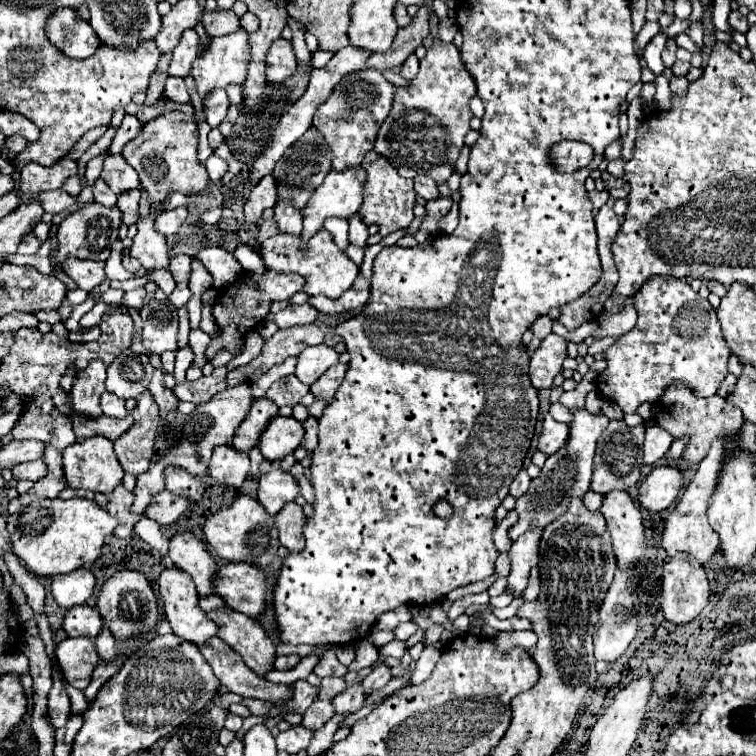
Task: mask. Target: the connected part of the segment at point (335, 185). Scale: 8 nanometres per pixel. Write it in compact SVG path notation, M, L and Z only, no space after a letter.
M361 166L351 168L351 170L329 170L329 174L325 176L323 184L313 192L313 196L309 198L307 206L303 208L303 232L301 232L301 244L307 244L309 238L319 232L323 228L323 220L327 216L339 216L339 218L351 218L361 202L363 202L363 186L365 186L367 174Z

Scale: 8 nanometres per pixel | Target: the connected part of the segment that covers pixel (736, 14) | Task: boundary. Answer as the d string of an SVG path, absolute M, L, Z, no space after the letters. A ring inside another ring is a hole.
M738 10L731 11L728 21L730 26L733 26L735 30L739 30L739 32L747 32L747 30L749 30L747 16L743 16Z

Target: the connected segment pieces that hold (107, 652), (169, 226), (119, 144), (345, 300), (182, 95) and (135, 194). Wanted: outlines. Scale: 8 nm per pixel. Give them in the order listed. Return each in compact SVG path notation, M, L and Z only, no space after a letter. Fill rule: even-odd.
M101 628L101 634L97 634L95 648L97 648L99 658L103 658L103 660L115 658L115 638L109 634L107 628Z
M177 206L177 208L171 208L171 210L165 210L157 220L155 220L155 228L165 234L165 236L171 236L179 230L179 226L185 222L187 218L187 208L183 206Z
M127 114L127 116L123 118L121 126L117 128L117 134L115 134L115 138L113 138L113 144L109 146L109 154L121 156L123 146L125 146L129 140L133 140L133 138L141 132L141 128L143 128L143 122L139 122L135 116Z
M359 274L353 286L337 300L331 300L327 296L315 296L309 302L323 314L343 314L343 312L349 312L351 308L365 306L367 300L369 300L369 280L363 278L363 274Z
M169 76L165 82L165 94L169 100L173 100L177 104L189 104L191 102L191 96L189 96L189 90L187 90L183 78Z
M129 190L129 192L121 194L117 206L123 214L123 224L127 224L127 226L135 224L139 218L139 190Z

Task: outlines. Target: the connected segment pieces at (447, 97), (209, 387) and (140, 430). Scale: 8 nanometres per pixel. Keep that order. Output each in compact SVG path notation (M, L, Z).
M435 36L425 58L421 60L417 78L405 92L403 88L397 88L391 116L387 116L379 128L375 152L389 158L389 162L405 178L425 174L435 182L447 182L455 170L453 166L459 150L463 148L463 138L471 130L469 120L473 114L469 110L469 100L475 94L477 88L465 70L459 50Z
M215 368L211 376L202 376L195 382L185 380L176 384L172 390L179 400L193 402L197 406L197 404L209 402L213 394L225 390L225 374L227 374L227 368Z
M145 390L137 398L137 406L131 410L131 416L135 418L133 426L113 442L115 454L125 470L123 486L127 490L135 488L137 474L149 468L149 462L153 456L153 440L157 432L159 410L149 390Z

